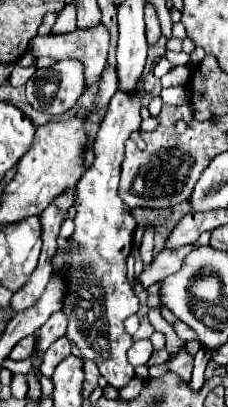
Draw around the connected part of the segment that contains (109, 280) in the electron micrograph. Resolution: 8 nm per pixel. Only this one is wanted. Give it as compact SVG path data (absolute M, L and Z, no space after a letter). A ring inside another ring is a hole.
M140 87L140 97L136 97L136 101L128 101L128 97L120 97L120 93L112 97L94 139L96 159L92 169L88 169L76 185L78 197L74 207L78 213L74 217L76 231L72 241L78 249L72 257L60 257L60 253L54 257L54 271L72 269L72 273L68 273L72 285L68 285L68 297L64 297L64 313L70 319L66 337L76 343L84 359L98 365L100 375L118 391L134 379L134 367L128 365L126 359L134 339L126 333L124 321L138 311L138 297L130 289L126 277L126 259L132 251L132 237L138 223L130 207L118 197L118 181L124 161L124 143L132 131L140 129L142 95L144 89Z

